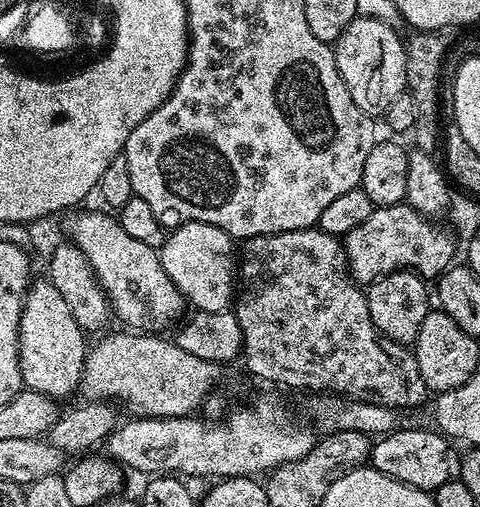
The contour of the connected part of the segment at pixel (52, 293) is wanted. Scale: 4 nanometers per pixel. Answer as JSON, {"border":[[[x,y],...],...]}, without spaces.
{"border":[[[47,279],[33,280],[24,295],[20,320],[20,370],[24,389],[61,399],[79,386],[86,356],[86,334],[78,327],[66,299]]]}

